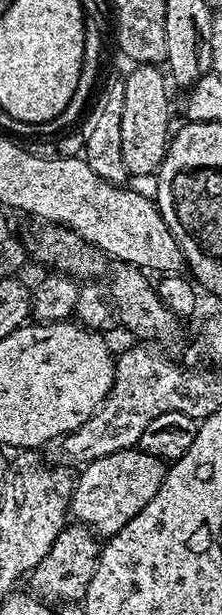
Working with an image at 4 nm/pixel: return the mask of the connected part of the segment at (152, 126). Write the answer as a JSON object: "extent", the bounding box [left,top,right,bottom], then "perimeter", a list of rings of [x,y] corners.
{"extent":[123,63,169,178],"perimeter":[[[141,63],[130,77],[124,78],[123,87],[123,163],[134,178],[152,178],[169,148],[169,89],[165,86],[166,74],[160,73],[153,63]]]}

